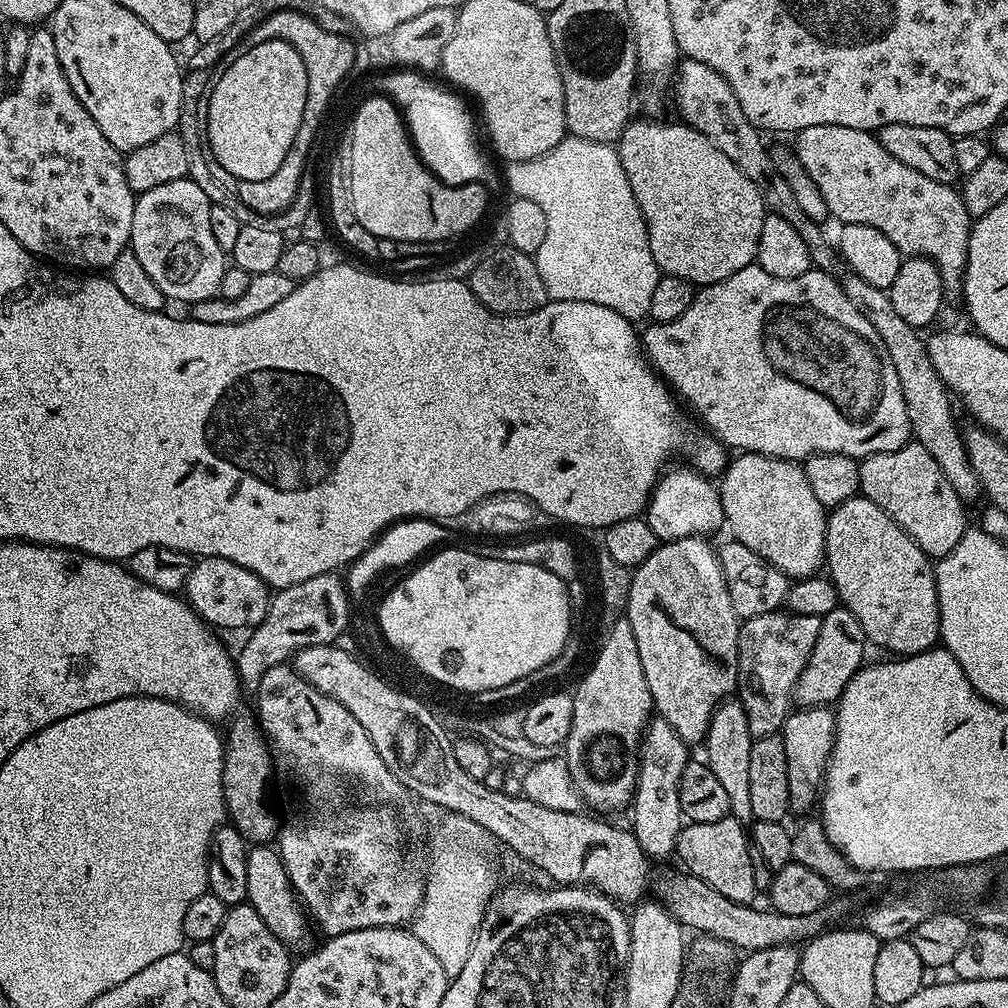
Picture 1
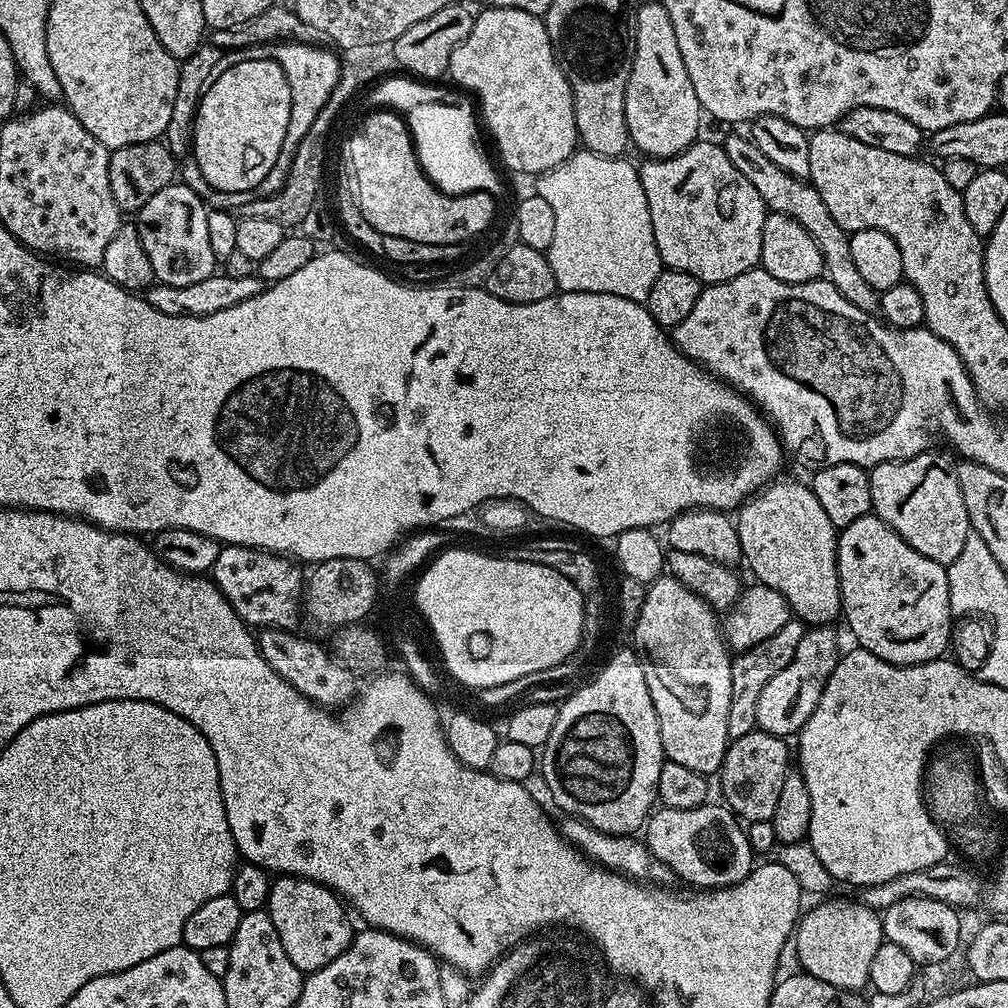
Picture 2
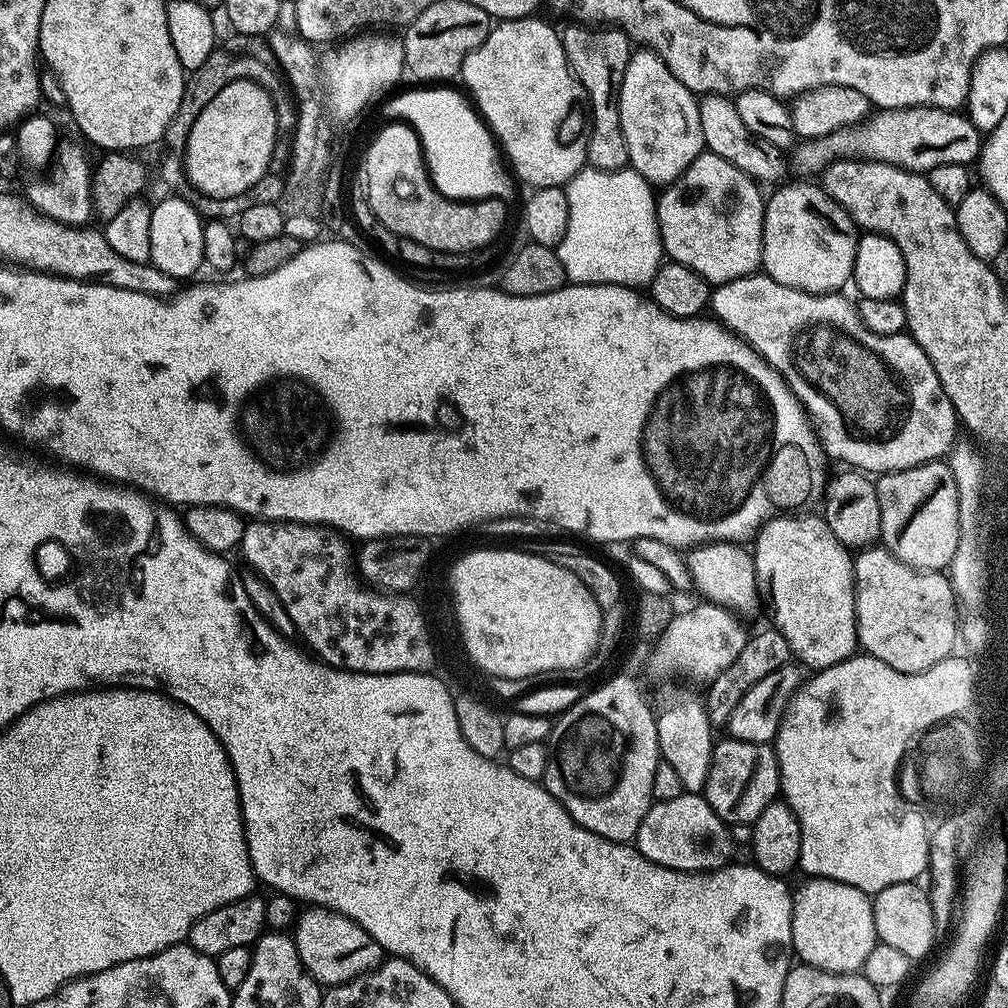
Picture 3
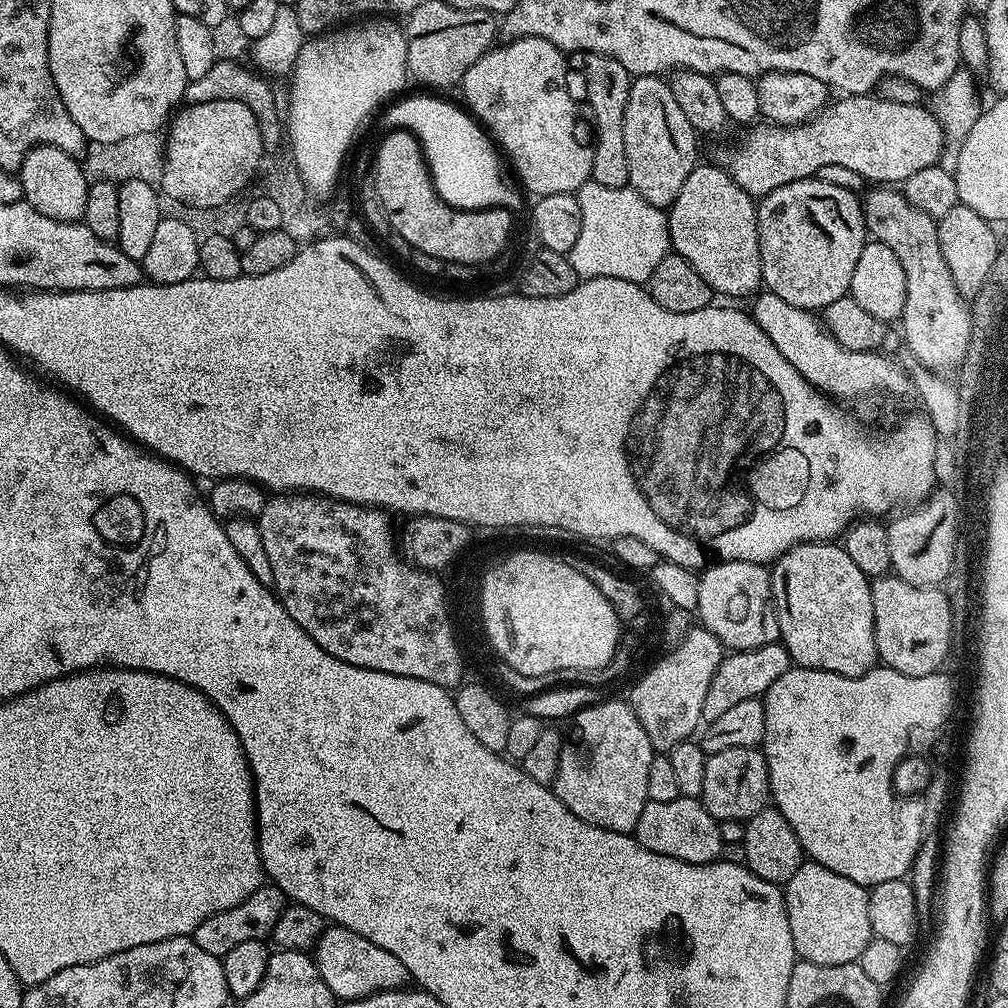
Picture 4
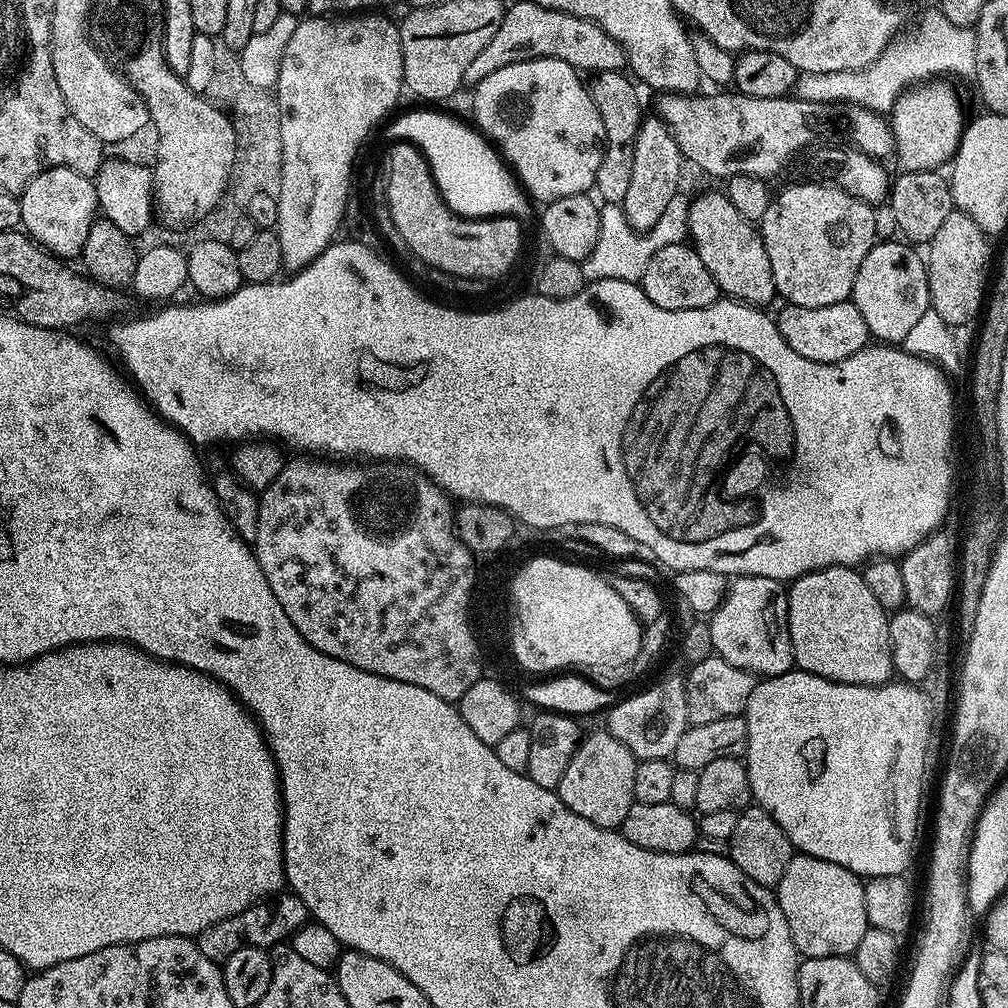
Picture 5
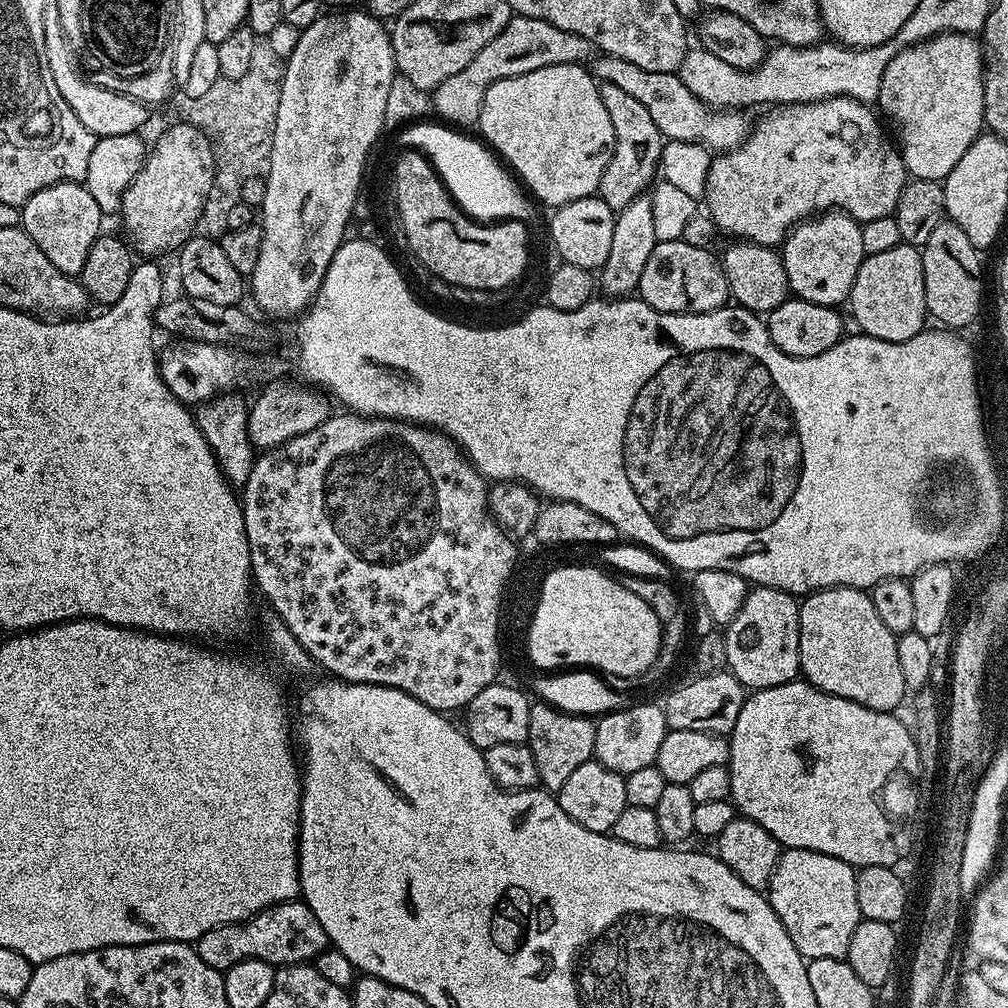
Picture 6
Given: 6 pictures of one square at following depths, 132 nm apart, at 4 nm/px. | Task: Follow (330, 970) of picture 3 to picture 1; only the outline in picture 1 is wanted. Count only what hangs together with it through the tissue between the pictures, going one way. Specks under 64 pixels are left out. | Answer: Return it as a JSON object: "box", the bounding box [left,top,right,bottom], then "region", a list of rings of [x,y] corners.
{"box":[246,842,313,950],"region":[[[264,842],[249,847],[246,858],[246,890],[248,891],[246,903],[254,910],[258,910],[258,918],[262,918],[266,926],[270,926],[270,930],[285,946],[292,950],[304,947],[307,949],[313,943],[312,936],[308,933],[309,917],[296,891],[290,886],[279,851],[275,847],[268,847],[272,846]]]}

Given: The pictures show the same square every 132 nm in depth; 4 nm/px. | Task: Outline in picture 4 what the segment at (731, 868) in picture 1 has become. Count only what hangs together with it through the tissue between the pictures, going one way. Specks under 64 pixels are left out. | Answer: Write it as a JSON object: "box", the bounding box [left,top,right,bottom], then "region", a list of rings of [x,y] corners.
{"box":[634,795,726,864],"region":[[[680,795],[674,798],[674,802],[649,800],[638,818],[634,835],[636,843],[646,850],[691,864],[719,861],[720,851],[726,848],[720,837],[719,823],[706,811],[699,799],[691,796]]]}

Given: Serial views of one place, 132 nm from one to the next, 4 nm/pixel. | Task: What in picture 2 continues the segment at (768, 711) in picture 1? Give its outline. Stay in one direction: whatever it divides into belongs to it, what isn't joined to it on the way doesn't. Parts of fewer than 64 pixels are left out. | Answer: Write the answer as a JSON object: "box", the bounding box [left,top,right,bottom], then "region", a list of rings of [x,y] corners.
{"box":[726,618,806,741],"region":[[[793,618],[773,634],[766,642],[758,642],[758,646],[750,646],[750,650],[739,653],[732,661],[732,685],[730,686],[730,714],[726,718],[726,730],[729,741],[742,738],[742,734],[750,734],[756,728],[756,711],[758,710],[758,694],[778,674],[778,670],[786,670],[798,650],[798,642],[802,642],[806,628],[801,621]]]}

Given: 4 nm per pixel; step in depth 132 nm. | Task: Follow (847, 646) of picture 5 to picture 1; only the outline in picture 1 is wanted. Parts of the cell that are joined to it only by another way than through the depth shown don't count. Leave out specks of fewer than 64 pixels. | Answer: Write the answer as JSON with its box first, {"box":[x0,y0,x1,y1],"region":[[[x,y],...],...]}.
{"box":[718,452,828,578],"region":[[[740,452],[733,456],[736,457],[727,461],[718,480],[727,531],[732,531],[731,535],[738,542],[742,542],[742,546],[750,546],[754,554],[758,554],[790,578],[817,575],[825,563],[824,535],[828,518],[822,502],[818,502],[818,498],[814,498],[814,490],[810,490],[810,482],[803,467],[794,460],[779,460],[753,452]]]}

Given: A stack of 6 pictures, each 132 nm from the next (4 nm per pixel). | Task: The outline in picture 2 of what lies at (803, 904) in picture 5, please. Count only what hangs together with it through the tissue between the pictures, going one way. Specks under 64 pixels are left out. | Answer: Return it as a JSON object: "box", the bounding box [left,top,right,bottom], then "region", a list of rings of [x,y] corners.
{"box":[794,899,885,992],"region":[[[859,899],[852,900],[828,900],[825,904],[816,904],[812,909],[801,915],[794,933],[794,948],[796,944],[796,956],[807,975],[818,978],[835,988],[841,988],[847,992],[863,989],[868,984],[870,974],[870,961],[878,951],[878,946],[885,943],[884,922],[881,913],[875,912],[860,903]]]}

